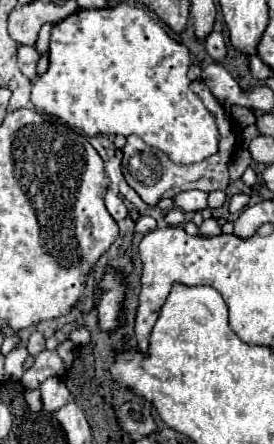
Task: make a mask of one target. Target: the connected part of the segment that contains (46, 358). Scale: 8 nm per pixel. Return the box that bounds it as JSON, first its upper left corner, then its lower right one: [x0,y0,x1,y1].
[22,351,64,389]

